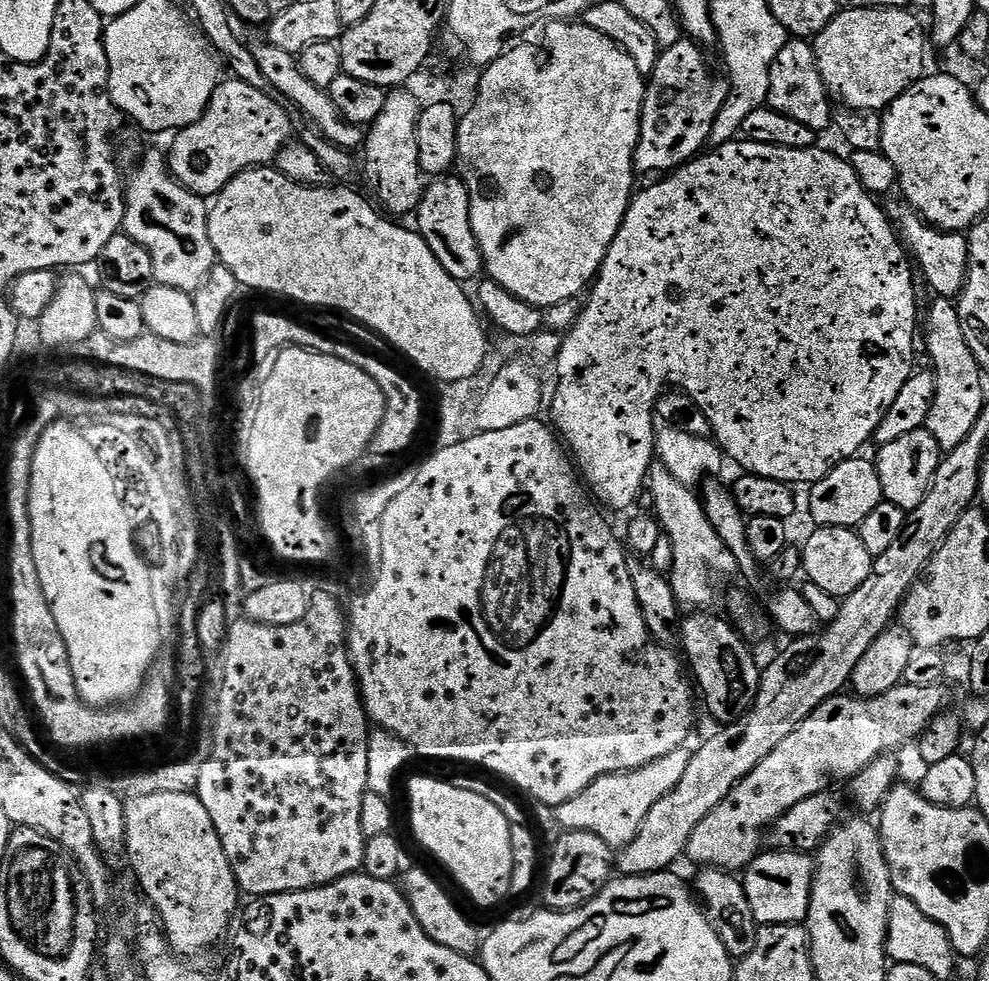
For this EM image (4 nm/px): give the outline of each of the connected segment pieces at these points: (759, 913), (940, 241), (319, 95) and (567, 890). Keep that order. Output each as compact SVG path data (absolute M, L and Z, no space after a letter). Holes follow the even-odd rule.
M764 850L754 857L742 873L742 883L757 925L804 924L808 919L813 875L814 860L807 852Z
M889 199L883 210L892 221L901 241L910 253L915 267L924 275L924 280L940 298L959 297L968 276L968 238L964 232L944 232L924 223L920 214L906 202ZM920 267L920 268L919 268Z
M264 42L262 46L255 45L252 48L255 62L266 78L269 87L287 103L292 102L300 111L304 112L316 125L319 135L324 136L331 144L349 150L359 149L364 143L366 132L361 125L352 124L334 106L325 89L318 88L302 74L300 61L295 53L281 50L273 44Z
M564 832L548 860L548 873L543 873L544 900L549 909L580 908L600 893L614 876L614 852L602 838L589 832Z

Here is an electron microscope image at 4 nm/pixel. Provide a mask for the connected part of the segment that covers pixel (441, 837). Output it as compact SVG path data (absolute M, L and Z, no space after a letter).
M416 776L408 784L408 808L412 811L412 832L416 840L432 856L437 856L444 863L444 868L460 883L460 888L476 904L484 908L492 908L503 896L509 895L508 887L514 866L514 854L510 842L512 825L508 823L506 814L494 806L494 802L486 802L482 794L474 794L462 789L455 782L435 780L432 776Z

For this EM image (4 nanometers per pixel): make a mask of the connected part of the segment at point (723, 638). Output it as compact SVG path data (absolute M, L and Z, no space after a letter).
M692 610L681 619L680 645L695 687L699 695L700 692L704 695L709 714L717 720L717 725L723 726L742 719L751 710L760 689L762 668L756 665L748 649L749 641L727 619L719 620L710 613L708 610Z

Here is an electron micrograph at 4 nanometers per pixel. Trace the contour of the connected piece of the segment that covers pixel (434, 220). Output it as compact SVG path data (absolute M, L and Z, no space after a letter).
M441 174L425 187L424 196L414 213L415 220L421 238L426 246L430 246L430 250L434 250L434 258L442 262L442 270L446 270L446 274L455 280L469 282L472 279L475 281L485 271L484 256L480 252L480 243L474 238L474 226L470 222L468 186L459 175Z

